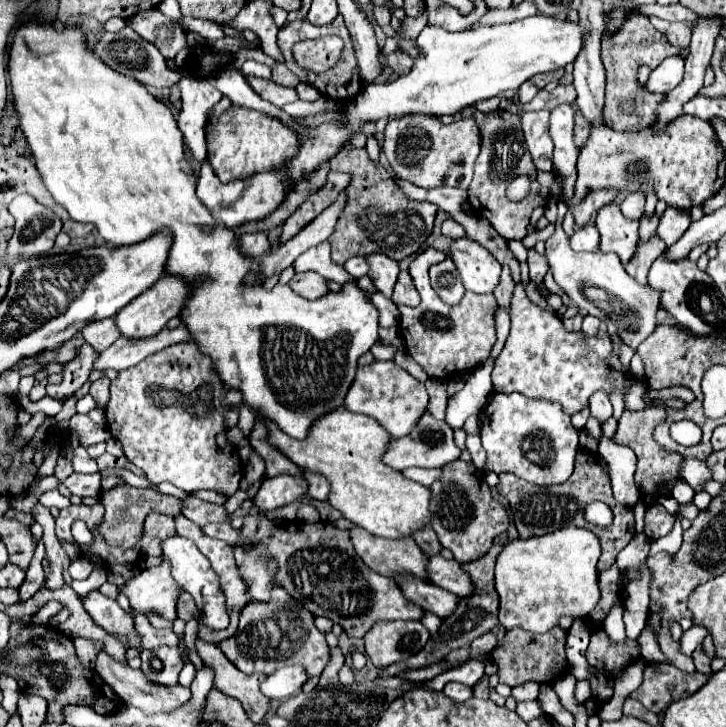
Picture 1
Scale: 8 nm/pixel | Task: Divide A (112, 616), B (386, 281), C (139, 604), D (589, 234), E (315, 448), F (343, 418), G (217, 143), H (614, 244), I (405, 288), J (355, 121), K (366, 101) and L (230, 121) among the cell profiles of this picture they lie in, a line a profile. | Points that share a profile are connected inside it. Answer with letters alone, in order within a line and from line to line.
A
B
C
D
E F
G L
H
I
J K

